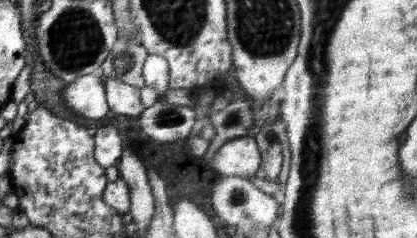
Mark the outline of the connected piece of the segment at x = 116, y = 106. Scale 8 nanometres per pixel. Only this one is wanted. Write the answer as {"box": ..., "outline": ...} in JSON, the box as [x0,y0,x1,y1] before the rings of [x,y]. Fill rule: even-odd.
{"box":[104,77,144,116],"outline":[[[109,77],[104,78],[104,87],[111,115],[139,116],[144,111],[139,88]]]}

